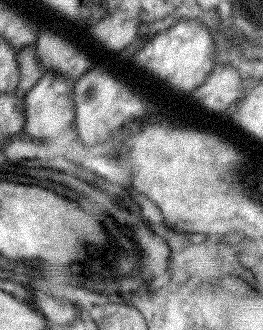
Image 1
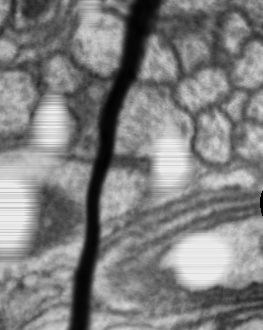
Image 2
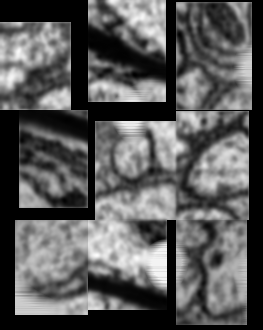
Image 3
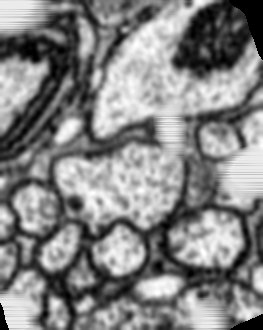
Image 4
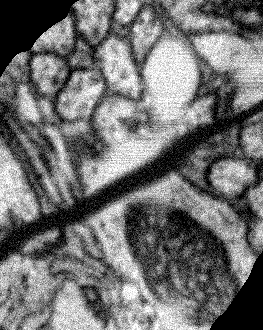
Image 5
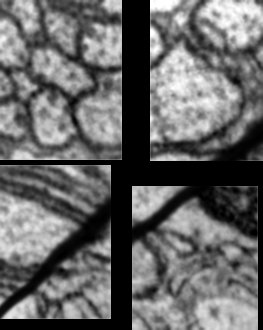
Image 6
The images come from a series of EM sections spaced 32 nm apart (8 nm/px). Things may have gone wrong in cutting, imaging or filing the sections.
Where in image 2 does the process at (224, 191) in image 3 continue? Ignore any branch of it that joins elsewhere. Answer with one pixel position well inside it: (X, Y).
(101, 45)

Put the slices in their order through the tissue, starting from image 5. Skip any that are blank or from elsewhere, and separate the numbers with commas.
5, 6, 2, 1, 4, 3

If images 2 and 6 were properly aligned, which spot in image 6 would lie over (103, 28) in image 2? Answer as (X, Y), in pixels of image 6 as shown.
(231, 2)

